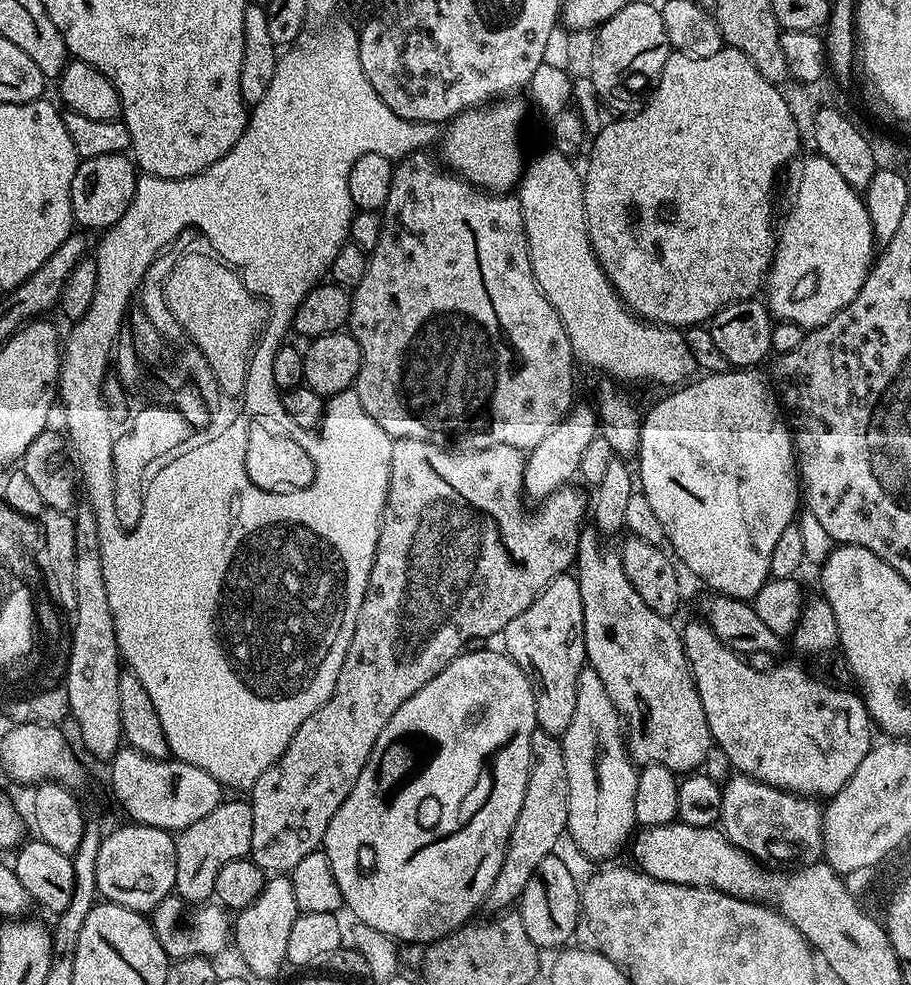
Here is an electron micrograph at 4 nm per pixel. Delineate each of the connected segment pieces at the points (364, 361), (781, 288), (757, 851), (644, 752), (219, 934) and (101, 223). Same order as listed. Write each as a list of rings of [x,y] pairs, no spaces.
[[[424,150],[414,152],[411,156],[405,156],[403,160],[399,161],[393,167],[390,194],[386,198],[382,209],[378,242],[371,250],[368,265],[366,266],[366,274],[362,274],[362,282],[358,282],[358,286],[351,289],[350,292],[352,305],[350,306],[350,318],[348,319],[346,328],[360,347],[360,369],[356,375],[354,391],[356,391],[358,398],[362,402],[362,410],[366,410],[366,414],[370,414],[370,418],[374,418],[374,422],[378,422],[378,426],[382,426],[382,430],[386,430],[386,434],[391,436],[393,440],[418,438],[422,442],[430,442],[439,448],[463,450],[466,452],[486,450],[495,444],[509,444],[521,450],[531,450],[538,446],[538,442],[542,442],[542,438],[546,438],[546,434],[550,434],[553,426],[574,406],[574,399],[572,400],[572,364],[574,365],[574,357],[572,355],[572,347],[570,346],[570,338],[566,338],[566,330],[562,326],[562,318],[558,318],[558,310],[554,310],[554,306],[550,306],[550,302],[544,297],[542,290],[538,286],[538,282],[534,278],[534,270],[530,262],[530,254],[528,253],[528,239],[526,238],[526,230],[524,229],[523,211],[520,209],[519,199],[512,194],[485,192],[477,188],[476,185],[469,184],[463,176],[445,170],[439,163],[436,163],[437,165],[432,164],[431,158],[427,156],[428,154]]]
[[[812,154],[812,157],[800,168],[800,185],[796,188],[796,201],[793,202],[792,209],[789,210],[788,217],[784,220],[784,225],[779,225],[778,228],[776,252],[772,255],[772,267],[768,269],[766,277],[766,292],[768,288],[766,303],[769,312],[772,313],[777,321],[794,322],[806,330],[811,330],[822,326],[826,322],[830,322],[830,318],[834,318],[834,314],[838,314],[838,310],[845,308],[858,294],[858,290],[862,290],[862,286],[868,277],[868,272],[872,269],[874,253],[877,251],[877,248],[876,236],[872,233],[870,214],[867,206],[864,204],[863,195],[857,189],[852,188],[850,182],[846,182],[846,178],[842,178],[842,174],[838,174],[838,169],[834,166],[834,162],[830,162],[825,156]]]
[[[739,774],[733,775],[723,785],[723,789],[724,797],[720,807],[722,831],[729,842],[739,846],[743,852],[748,853],[755,860],[771,862],[776,866],[807,866],[817,863],[825,855],[824,813],[821,805],[815,799],[798,796],[794,792],[784,792],[780,788],[764,784],[761,780]]]
[[[585,527],[578,538],[578,550],[576,551],[576,562],[574,565],[574,575],[578,582],[578,590],[582,594],[584,655],[587,663],[598,674],[598,678],[602,678],[602,682],[606,686],[606,694],[610,694],[610,702],[614,702],[614,706],[620,711],[620,715],[626,725],[628,755],[632,757],[633,761],[640,766],[645,764],[661,764],[677,774],[695,772],[703,765],[704,759],[708,757],[708,752],[714,746],[714,741],[710,734],[710,726],[706,722],[706,710],[702,710],[702,698],[698,698],[698,690],[692,677],[692,668],[689,666],[688,659],[684,653],[684,642],[681,633],[678,631],[678,628],[672,625],[673,621],[669,617],[654,614],[654,610],[650,610],[650,606],[646,606],[646,602],[642,602],[638,590],[634,590],[634,586],[630,586],[630,578],[626,578],[626,570],[622,570],[619,551],[615,547],[607,548],[603,543],[607,544],[595,527]]]
[[[173,894],[158,902],[158,906],[150,913],[150,919],[154,934],[169,958],[176,960],[185,960],[187,956],[216,958],[227,944],[229,947],[230,916],[219,903],[189,902]]]
[[[125,153],[98,154],[98,158],[80,160],[76,165],[74,182],[70,186],[72,219],[84,228],[107,230],[126,214],[126,206],[134,198],[138,169]]]

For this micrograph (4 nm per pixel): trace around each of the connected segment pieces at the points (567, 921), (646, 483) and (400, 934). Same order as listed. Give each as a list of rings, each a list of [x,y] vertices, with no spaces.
[[[560,854],[547,856],[538,862],[538,870],[534,870],[530,882],[526,882],[526,890],[518,898],[522,926],[526,926],[526,934],[530,934],[530,942],[534,942],[537,949],[560,950],[575,937],[580,917],[580,890],[581,885],[578,880],[576,884],[575,874],[568,869]]]
[[[756,370],[713,372],[669,391],[672,392],[669,396],[662,397],[649,412],[643,413],[638,453],[638,484],[658,522],[662,522],[671,555],[683,567],[685,564],[708,590],[747,601],[768,583],[772,574],[770,554],[774,554],[782,530],[797,519],[796,507],[802,504],[792,429],[782,415],[773,385],[758,373]]]
[[[500,650],[461,652],[434,679],[426,682],[426,686],[422,686],[414,698],[398,706],[394,718],[386,722],[386,730],[378,734],[378,742],[374,742],[374,750],[370,750],[370,758],[366,766],[362,766],[362,774],[358,774],[358,782],[354,782],[346,802],[342,802],[342,806],[338,806],[338,814],[330,818],[330,826],[326,826],[322,845],[326,858],[330,858],[330,870],[334,870],[334,878],[338,882],[338,890],[342,890],[344,903],[349,909],[352,907],[359,923],[374,926],[374,930],[391,936],[397,942],[405,940],[408,944],[427,946],[434,940],[449,936],[457,928],[463,928],[475,917],[472,915],[479,910],[480,904],[482,908],[487,901],[490,886],[494,886],[494,878],[498,878],[498,870],[502,870],[510,834],[514,830],[514,822],[518,822],[522,798],[526,798],[526,782],[532,765],[530,738],[537,731],[532,683],[528,680],[528,675]]]

